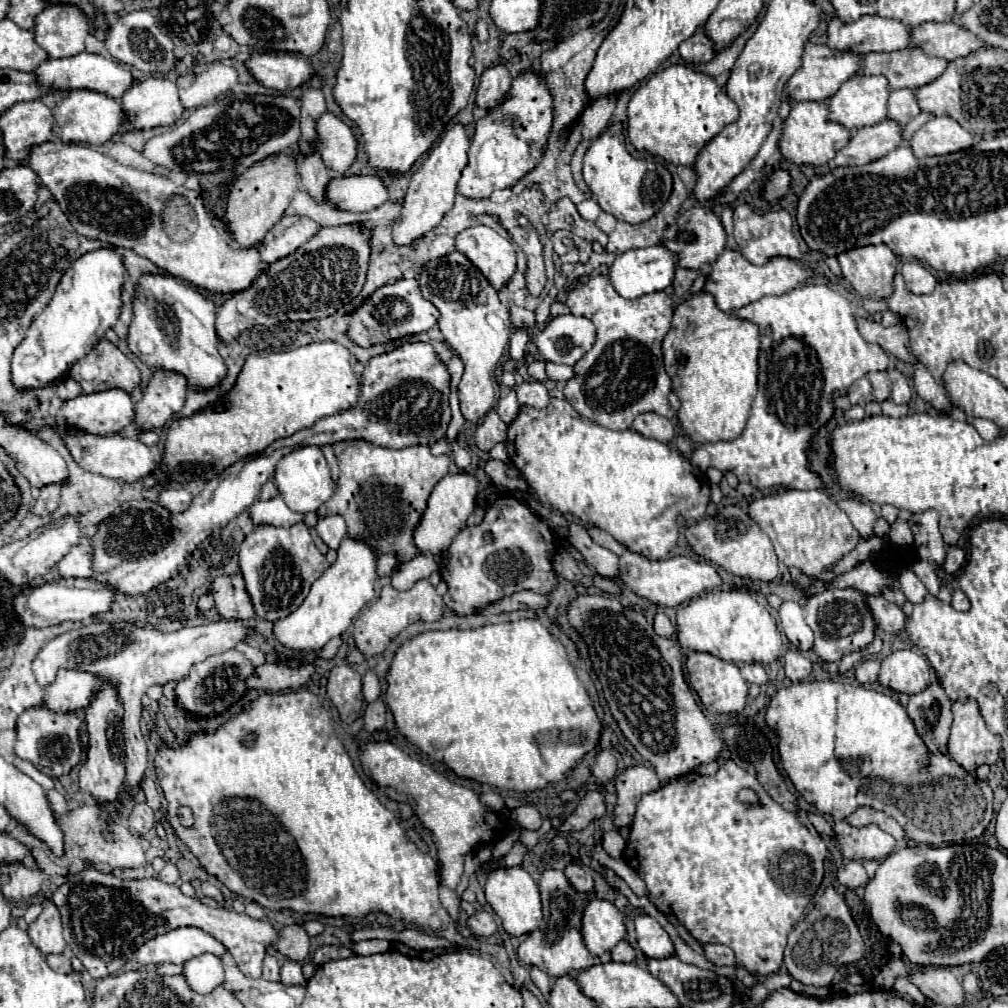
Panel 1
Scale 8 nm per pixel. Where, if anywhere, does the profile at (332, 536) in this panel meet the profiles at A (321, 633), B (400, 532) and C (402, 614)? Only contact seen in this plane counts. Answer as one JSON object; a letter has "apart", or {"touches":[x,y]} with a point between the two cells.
{"A":{"touches":[341,543]},"B":{"touches":[341,517]},"C":"apart"}

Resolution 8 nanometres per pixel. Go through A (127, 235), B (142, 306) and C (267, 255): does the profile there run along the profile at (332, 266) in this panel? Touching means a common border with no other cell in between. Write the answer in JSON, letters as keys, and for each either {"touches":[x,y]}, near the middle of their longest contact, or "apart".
{"A":{"touches":[250,285]},"B":{"touches":[215,325]},"C":{"touches":[295,250]}}

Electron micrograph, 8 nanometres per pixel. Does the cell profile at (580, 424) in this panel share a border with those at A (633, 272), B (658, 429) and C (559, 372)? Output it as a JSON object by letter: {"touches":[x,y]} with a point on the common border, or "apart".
{"A":"apart","B":{"touches":[650,437]},"C":"apart"}

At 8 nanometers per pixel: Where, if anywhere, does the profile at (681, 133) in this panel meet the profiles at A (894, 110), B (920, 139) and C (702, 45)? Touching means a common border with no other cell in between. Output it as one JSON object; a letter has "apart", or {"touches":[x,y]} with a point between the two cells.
{"A":"apart","B":"apart","C":{"touches":[688,64]}}

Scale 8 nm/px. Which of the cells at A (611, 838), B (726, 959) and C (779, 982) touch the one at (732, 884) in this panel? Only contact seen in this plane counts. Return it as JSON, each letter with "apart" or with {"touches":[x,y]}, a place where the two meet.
{"A":{"touches":[623,850]},"B":{"touches":[724,945]},"C":{"touches":[771,974]}}

